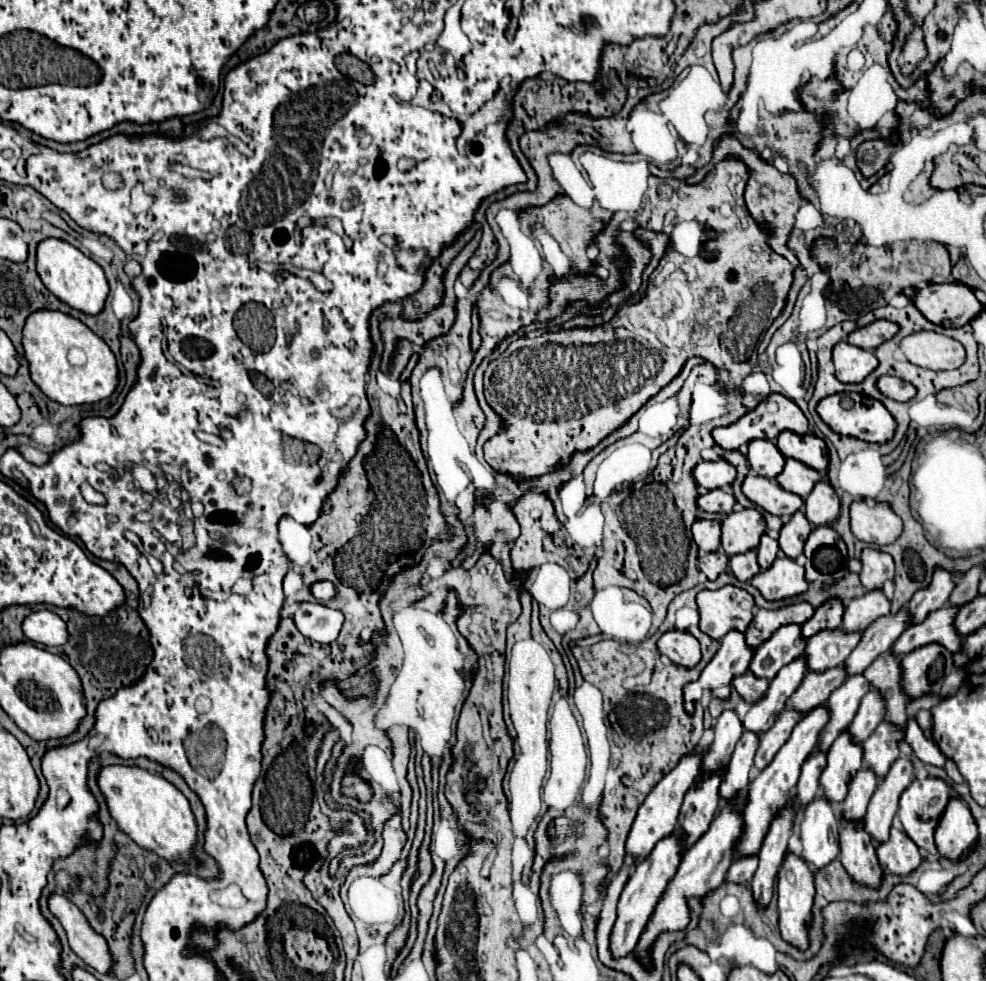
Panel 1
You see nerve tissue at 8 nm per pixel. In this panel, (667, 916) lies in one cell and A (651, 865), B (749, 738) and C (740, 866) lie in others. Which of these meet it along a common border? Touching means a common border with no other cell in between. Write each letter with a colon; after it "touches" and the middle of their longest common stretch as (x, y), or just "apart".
A: touches (656, 902)
B: touches (738, 793)
C: touches (729, 868)

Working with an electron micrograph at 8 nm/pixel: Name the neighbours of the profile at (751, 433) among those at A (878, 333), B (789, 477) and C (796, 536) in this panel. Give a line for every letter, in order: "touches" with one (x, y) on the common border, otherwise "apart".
A: apart
B: apart
C: apart

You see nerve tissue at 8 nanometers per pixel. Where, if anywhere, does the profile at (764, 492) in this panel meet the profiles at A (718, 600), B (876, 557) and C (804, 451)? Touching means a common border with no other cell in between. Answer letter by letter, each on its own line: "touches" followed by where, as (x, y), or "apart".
A: apart
B: apart
C: apart

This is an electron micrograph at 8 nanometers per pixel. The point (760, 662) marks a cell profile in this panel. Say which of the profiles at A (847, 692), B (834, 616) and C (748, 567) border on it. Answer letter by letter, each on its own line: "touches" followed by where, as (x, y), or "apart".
A: apart
B: touches (801, 634)
C: apart

